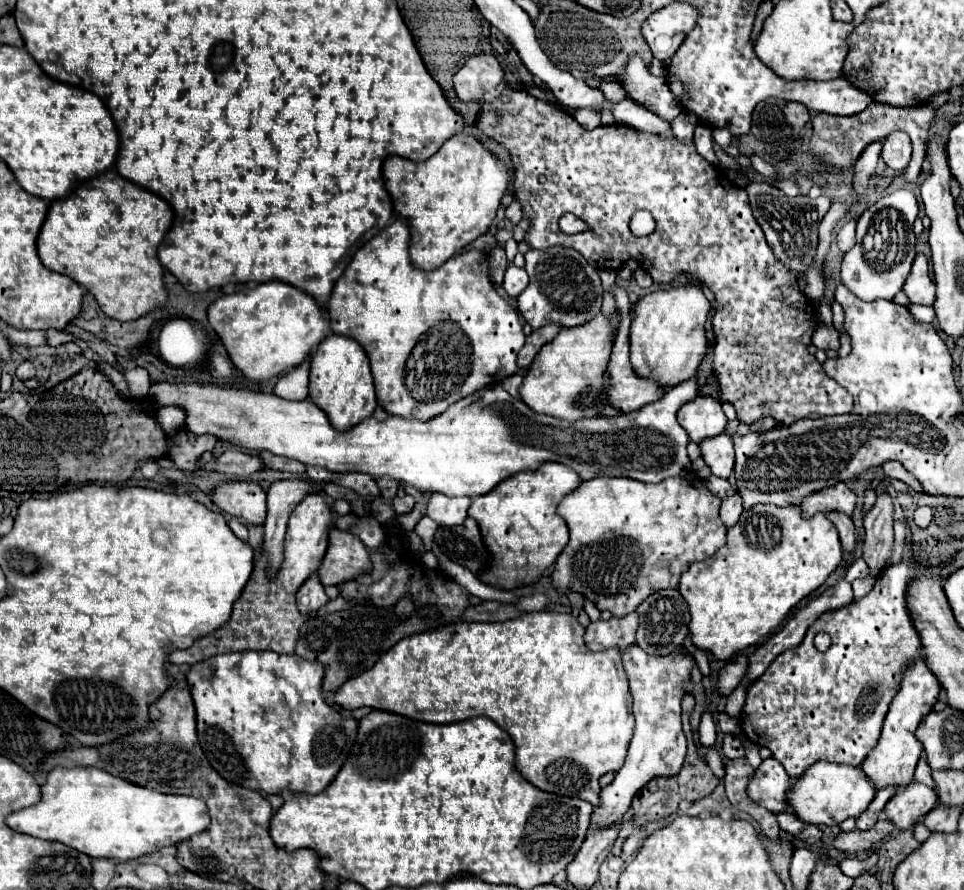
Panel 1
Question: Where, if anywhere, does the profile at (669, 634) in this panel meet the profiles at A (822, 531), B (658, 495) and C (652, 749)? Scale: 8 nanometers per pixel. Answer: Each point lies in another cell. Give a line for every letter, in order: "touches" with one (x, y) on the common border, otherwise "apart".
A: touches (688, 609)
B: touches (653, 593)
C: touches (657, 654)

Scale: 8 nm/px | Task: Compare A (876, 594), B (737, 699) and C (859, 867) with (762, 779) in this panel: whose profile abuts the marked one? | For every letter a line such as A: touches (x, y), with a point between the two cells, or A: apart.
A: touches (783, 767)
B: apart
C: apart

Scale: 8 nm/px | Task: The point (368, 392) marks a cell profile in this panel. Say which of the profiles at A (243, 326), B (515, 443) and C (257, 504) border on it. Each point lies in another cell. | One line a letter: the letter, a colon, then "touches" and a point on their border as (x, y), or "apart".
A: touches (318, 345)
B: touches (329, 417)
C: apart

